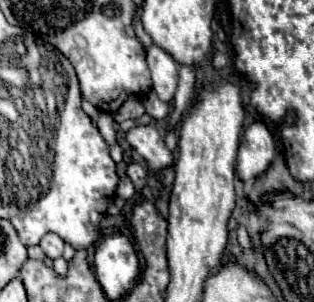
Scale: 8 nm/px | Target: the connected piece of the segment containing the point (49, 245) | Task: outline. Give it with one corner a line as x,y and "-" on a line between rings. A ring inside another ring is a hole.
46,233
42,239
40,239
40,247
42,251
50,257
50,259
56,259
62,255
64,251
64,241
56,235
56,233

